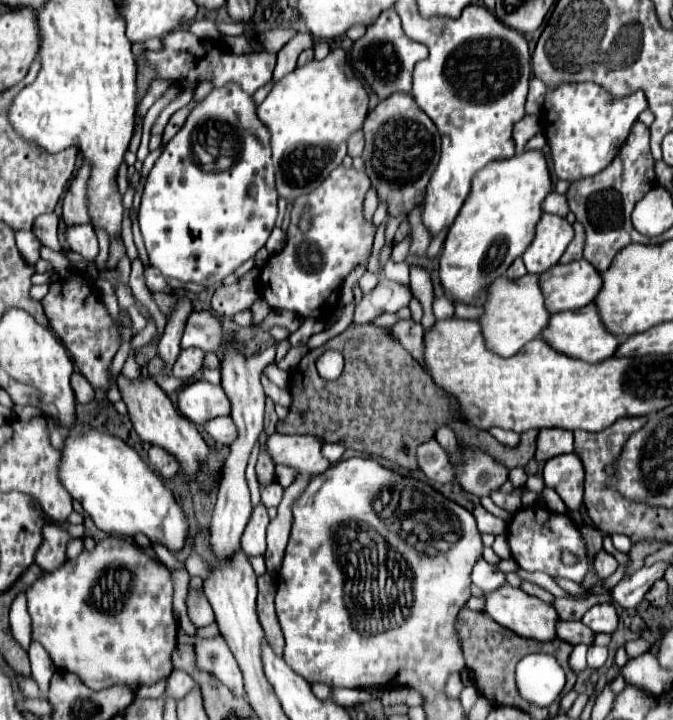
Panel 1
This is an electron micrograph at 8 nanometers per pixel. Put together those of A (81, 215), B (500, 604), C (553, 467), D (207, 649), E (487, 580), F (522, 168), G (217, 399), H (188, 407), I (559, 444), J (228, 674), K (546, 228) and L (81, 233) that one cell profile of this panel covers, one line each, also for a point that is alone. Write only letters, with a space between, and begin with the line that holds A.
A
B
C
D J
E
F
G H
I
K
L

